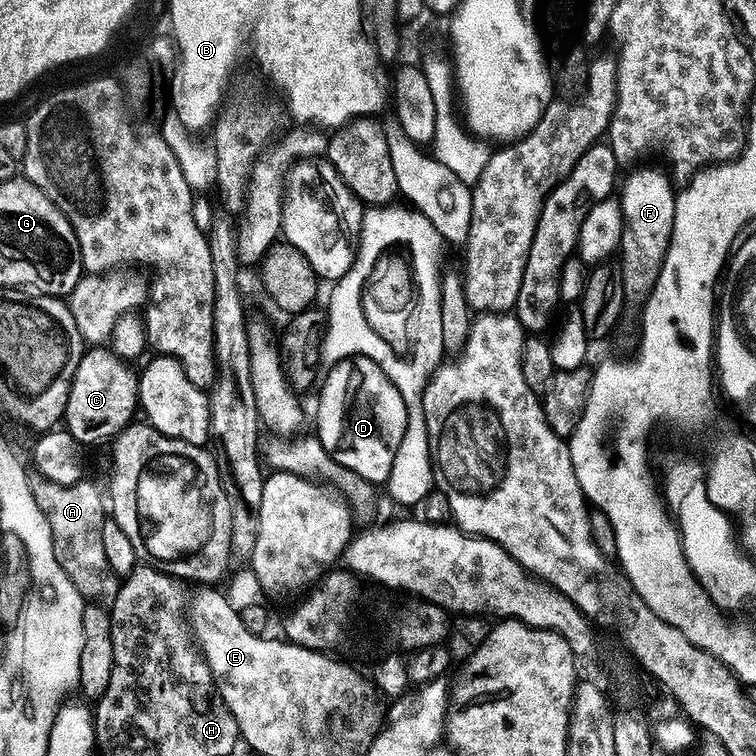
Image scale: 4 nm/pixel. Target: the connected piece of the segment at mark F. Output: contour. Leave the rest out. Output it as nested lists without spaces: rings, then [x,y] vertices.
[[[642,169],[629,171],[632,173],[625,180],[623,177],[622,187],[619,189],[621,192],[618,192],[620,209],[624,215],[624,229],[618,249],[618,267],[624,291],[624,311],[628,314],[639,313],[650,298],[660,277],[674,230],[677,189],[673,181],[665,173],[664,177],[656,170]]]

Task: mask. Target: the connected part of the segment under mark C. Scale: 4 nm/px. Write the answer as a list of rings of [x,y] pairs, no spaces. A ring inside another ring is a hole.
[[[92,346],[85,351],[78,362],[78,370],[74,370],[72,385],[69,387],[69,398],[62,424],[70,434],[83,446],[96,444],[99,440],[111,441],[120,435],[129,424],[133,423],[135,412],[138,412],[138,376],[128,369],[129,361],[114,353],[108,346]]]

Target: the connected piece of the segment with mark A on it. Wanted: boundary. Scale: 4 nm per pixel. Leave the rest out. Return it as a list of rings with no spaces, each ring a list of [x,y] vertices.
[[[39,474],[29,475],[30,494],[38,502],[38,510],[46,514],[46,522],[50,522],[54,558],[66,570],[66,578],[74,582],[78,594],[85,601],[111,606],[122,583],[121,577],[110,570],[110,562],[104,564],[105,552],[100,552],[102,545],[102,526],[106,519],[104,500],[94,485],[83,478],[74,485],[59,485]]]

